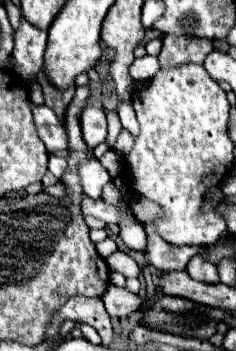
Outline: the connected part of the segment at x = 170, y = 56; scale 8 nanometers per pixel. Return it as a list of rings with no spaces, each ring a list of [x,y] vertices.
[[[164,36],[162,44],[162,52],[158,54],[162,68],[170,68],[184,62],[202,64],[208,52],[214,50],[212,40],[198,36]]]

